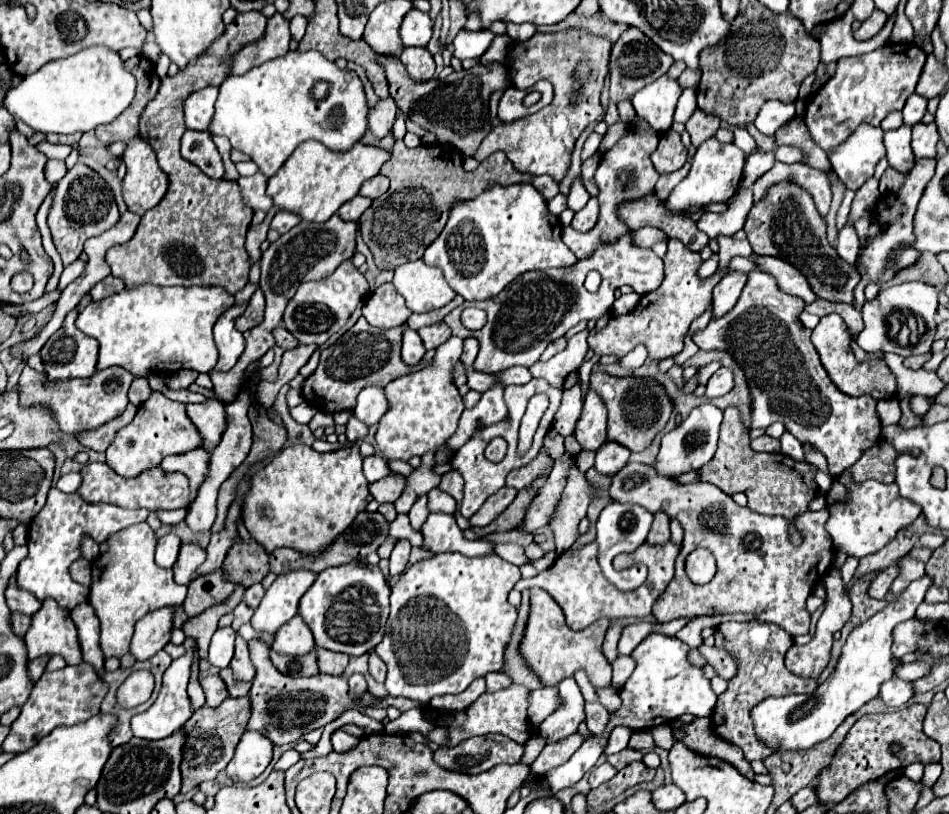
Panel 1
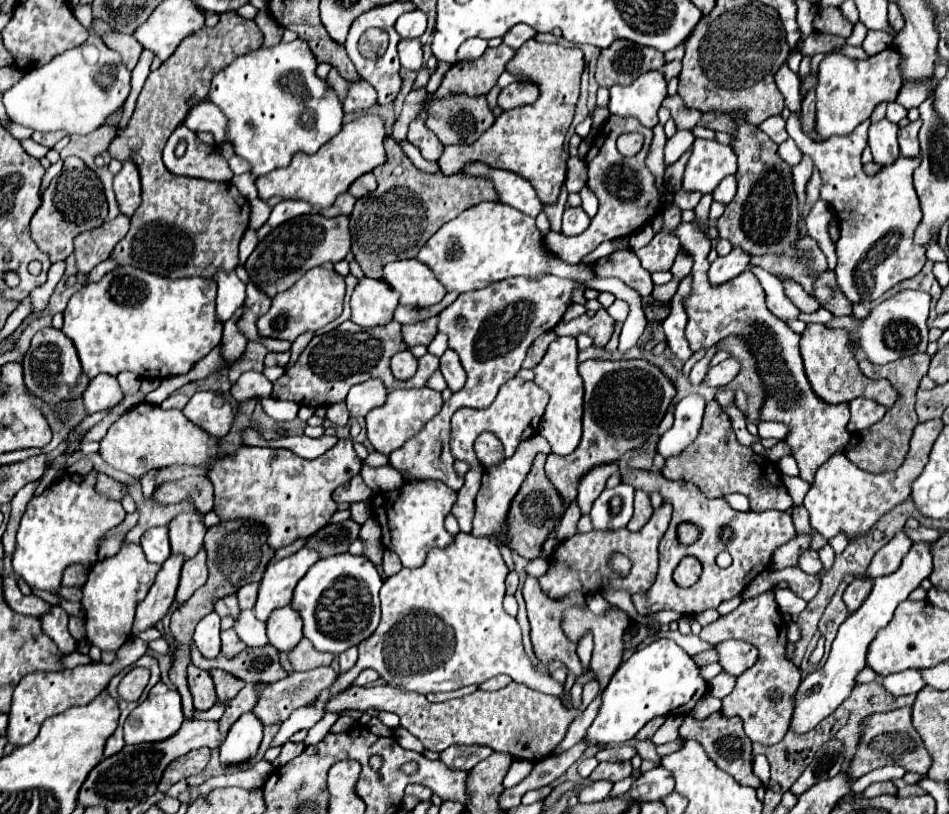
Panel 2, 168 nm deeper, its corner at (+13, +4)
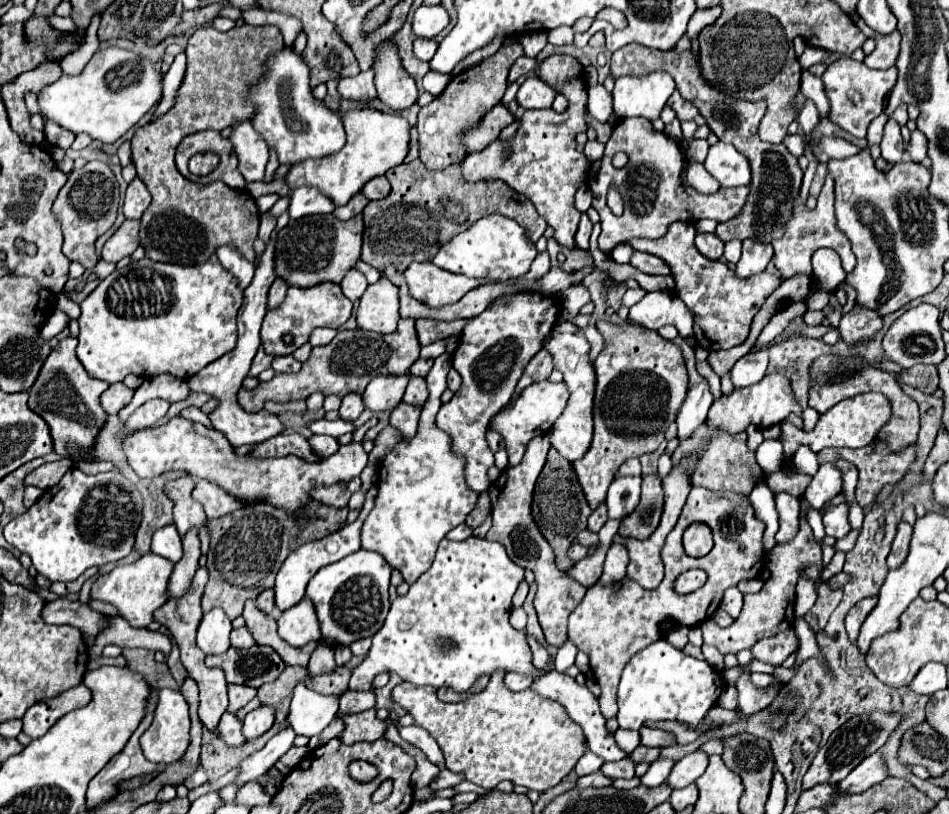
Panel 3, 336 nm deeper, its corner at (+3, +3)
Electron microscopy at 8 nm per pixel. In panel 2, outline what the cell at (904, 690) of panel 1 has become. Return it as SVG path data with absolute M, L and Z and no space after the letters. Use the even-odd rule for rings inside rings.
M905 669L899 673L893 673L891 677L881 679L883 687L891 695L909 695L909 693L919 693L925 687L925 681L921 677L919 669Z

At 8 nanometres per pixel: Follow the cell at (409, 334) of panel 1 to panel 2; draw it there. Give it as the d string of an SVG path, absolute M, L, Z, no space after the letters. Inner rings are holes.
M407 349L403 353L397 353L393 359L391 359L391 371L395 375L395 379L399 381L407 381L415 375L417 371L417 359L413 357L413 353Z

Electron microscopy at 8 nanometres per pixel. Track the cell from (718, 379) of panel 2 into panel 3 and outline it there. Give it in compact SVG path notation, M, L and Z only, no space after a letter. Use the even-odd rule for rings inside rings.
M765 350L745 354L745 356L739 358L739 360L735 362L735 366L731 368L731 372L729 372L729 374L731 374L731 382L733 382L737 388L757 384L757 382L765 376L767 360L769 360L769 356L767 356Z

